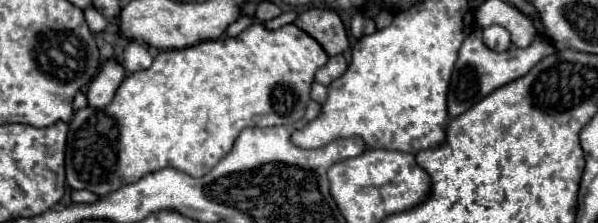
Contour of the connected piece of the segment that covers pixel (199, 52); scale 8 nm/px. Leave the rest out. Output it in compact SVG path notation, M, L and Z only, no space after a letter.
M254 23L238 37L202 41L186 49L160 51L150 69L128 75L118 87L112 103L102 109L84 107L74 113L66 143L66 181L72 189L86 189L108 195L122 185L134 183L146 173L174 167L192 177L202 177L226 155L244 127L290 125L304 115L310 101L314 73L328 61L328 55L294 25L276 31Z

